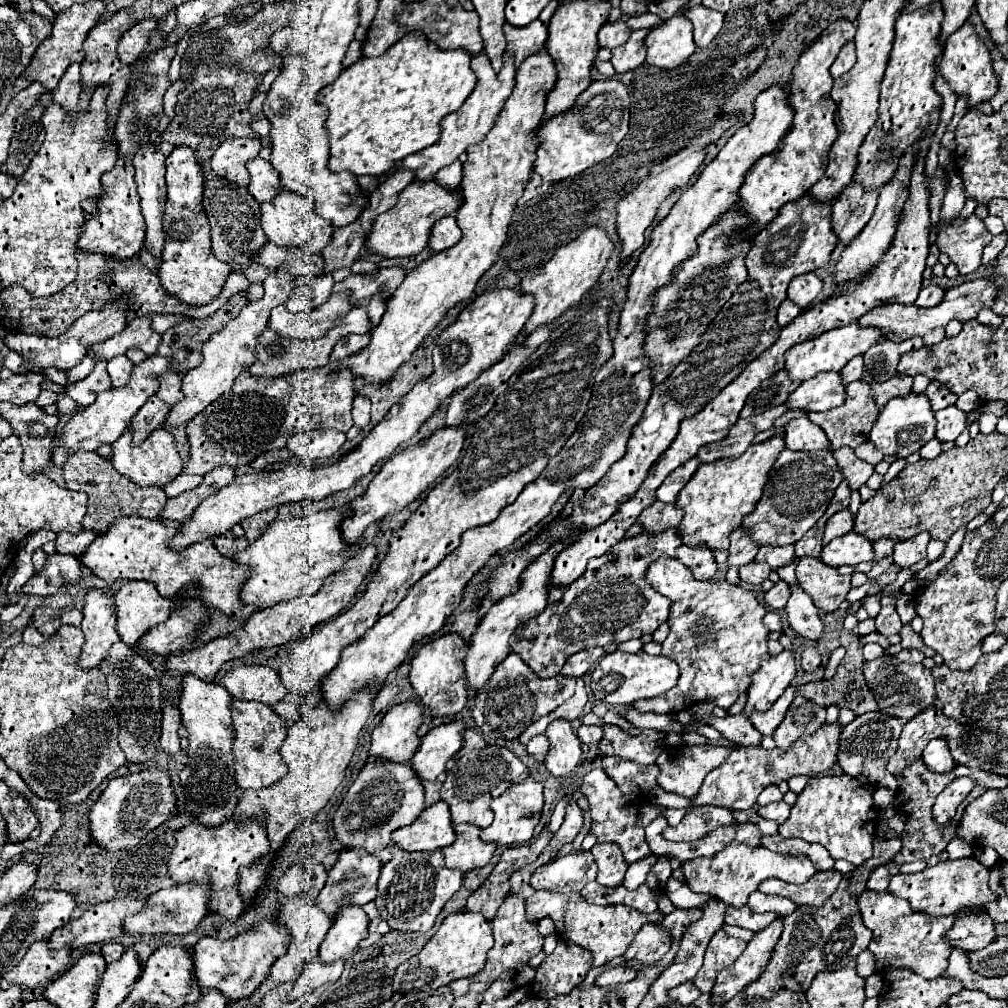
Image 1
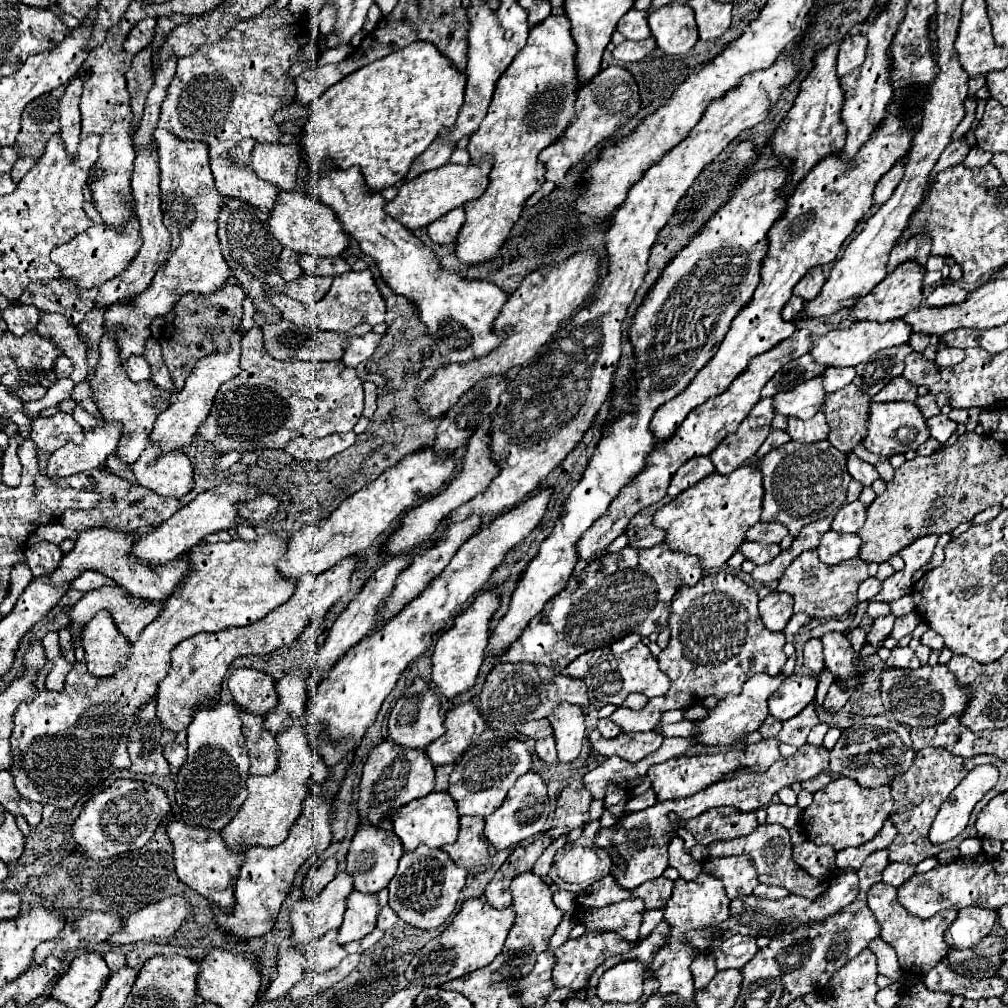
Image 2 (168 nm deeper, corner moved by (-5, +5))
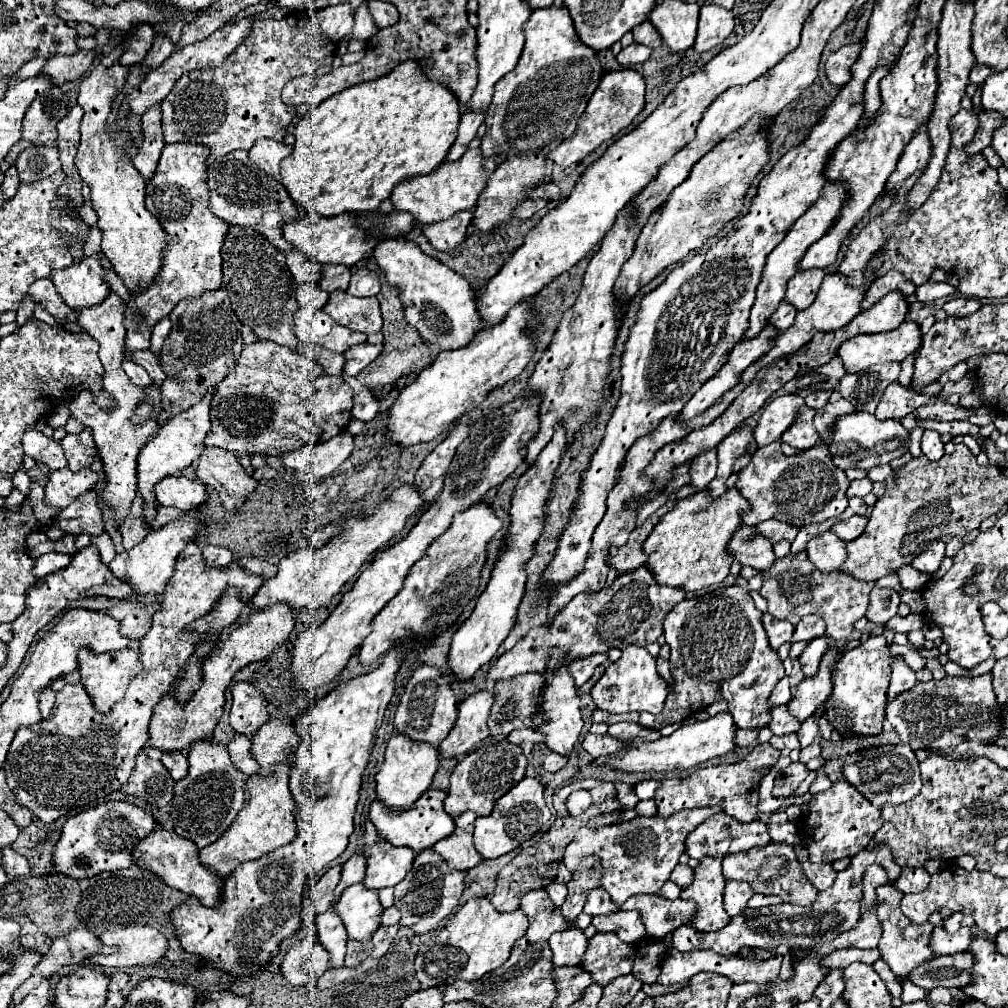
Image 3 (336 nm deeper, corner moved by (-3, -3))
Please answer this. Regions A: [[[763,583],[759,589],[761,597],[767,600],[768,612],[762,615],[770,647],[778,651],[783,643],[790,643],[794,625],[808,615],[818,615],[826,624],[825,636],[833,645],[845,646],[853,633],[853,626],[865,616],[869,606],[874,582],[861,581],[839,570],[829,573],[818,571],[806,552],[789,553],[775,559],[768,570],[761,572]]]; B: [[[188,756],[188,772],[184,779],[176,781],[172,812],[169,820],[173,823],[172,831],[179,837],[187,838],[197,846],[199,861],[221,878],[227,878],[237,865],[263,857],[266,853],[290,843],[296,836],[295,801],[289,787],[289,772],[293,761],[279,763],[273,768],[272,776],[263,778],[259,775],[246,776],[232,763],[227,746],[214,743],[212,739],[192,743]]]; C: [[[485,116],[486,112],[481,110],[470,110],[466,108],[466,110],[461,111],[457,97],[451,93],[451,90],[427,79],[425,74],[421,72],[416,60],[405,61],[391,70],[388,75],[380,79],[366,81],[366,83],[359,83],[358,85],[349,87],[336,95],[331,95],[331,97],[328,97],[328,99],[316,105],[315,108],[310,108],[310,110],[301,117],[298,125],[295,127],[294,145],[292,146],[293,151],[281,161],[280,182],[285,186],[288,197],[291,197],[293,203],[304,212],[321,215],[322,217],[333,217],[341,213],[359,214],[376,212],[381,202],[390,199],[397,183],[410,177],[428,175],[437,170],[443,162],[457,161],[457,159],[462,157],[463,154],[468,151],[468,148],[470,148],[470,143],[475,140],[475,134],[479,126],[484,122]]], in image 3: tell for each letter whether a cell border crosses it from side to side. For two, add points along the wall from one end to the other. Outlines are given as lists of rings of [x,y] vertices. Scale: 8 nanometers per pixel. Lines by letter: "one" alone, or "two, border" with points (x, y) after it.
A: two, border (768, 611), (775, 618), (787, 620), (793, 626)
B: two, border (247, 777), (245, 780), (247, 799), (244, 806), (219, 838), (200, 849)
C: two, border (461, 111), (457, 134), (449, 147), (444, 158), (445, 160)

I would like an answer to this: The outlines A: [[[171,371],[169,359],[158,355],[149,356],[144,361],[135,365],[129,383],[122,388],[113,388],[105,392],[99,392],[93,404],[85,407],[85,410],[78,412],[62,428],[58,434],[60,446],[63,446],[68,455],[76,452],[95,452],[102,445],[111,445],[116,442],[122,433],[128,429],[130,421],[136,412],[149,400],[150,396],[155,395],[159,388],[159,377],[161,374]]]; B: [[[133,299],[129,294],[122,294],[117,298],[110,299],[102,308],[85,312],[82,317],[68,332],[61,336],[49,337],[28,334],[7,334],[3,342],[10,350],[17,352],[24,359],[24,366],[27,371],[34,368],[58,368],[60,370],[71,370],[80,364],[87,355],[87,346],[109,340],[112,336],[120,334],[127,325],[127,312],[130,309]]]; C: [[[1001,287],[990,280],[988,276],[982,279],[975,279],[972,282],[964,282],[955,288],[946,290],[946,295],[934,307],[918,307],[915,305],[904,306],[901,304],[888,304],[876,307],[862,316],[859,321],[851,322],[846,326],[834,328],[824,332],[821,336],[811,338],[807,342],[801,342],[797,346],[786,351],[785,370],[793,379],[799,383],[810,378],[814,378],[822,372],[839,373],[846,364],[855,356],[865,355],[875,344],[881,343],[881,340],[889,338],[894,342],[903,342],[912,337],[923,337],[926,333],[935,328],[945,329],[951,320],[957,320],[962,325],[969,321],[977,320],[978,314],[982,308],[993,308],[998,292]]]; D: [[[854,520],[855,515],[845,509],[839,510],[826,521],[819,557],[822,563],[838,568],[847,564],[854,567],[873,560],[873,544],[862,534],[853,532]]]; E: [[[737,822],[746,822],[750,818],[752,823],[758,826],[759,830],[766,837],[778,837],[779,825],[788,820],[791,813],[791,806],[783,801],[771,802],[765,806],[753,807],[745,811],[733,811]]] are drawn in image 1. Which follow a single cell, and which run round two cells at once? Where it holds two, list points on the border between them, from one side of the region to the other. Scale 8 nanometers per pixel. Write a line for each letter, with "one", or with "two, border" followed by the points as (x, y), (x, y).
A: one
B: one
C: two, border (858, 322), (860, 325), (879, 327), (887, 337)
D: two, border (852, 531), (850, 530), (843, 535), (834, 537), (823, 545)
E: two, border (756, 808), (756, 812), (762, 818), (772, 820), (778, 825)

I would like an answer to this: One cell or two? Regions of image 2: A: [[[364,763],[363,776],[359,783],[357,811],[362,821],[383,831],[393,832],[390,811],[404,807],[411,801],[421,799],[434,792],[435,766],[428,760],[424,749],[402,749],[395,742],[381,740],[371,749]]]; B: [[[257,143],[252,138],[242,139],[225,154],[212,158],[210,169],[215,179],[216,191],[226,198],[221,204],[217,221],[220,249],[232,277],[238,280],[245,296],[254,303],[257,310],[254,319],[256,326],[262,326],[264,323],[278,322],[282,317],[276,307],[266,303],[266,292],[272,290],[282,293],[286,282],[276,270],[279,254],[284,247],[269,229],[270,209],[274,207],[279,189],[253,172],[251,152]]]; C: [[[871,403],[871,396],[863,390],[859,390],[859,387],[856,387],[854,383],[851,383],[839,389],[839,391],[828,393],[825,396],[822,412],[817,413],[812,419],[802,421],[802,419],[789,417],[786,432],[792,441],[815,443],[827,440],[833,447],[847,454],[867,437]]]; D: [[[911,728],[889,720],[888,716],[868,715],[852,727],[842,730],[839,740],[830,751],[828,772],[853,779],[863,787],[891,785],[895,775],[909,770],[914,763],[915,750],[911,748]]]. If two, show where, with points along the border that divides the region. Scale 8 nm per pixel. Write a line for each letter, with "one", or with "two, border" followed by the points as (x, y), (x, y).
A: one
B: two, border (226, 198), (234, 197), (249, 202), (260, 209), (269, 210)
C: two, border (822, 411), (829, 428), (826, 439)
D: one

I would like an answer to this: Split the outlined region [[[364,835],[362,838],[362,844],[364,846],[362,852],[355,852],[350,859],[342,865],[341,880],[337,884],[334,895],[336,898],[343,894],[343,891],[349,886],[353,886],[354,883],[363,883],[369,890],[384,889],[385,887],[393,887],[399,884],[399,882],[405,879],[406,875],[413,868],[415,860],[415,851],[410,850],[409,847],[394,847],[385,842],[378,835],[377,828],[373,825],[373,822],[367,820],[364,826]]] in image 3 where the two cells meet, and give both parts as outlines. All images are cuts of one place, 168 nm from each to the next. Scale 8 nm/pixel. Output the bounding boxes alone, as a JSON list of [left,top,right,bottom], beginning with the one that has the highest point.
[[362,820,415,890],[334,852,368,898]]

